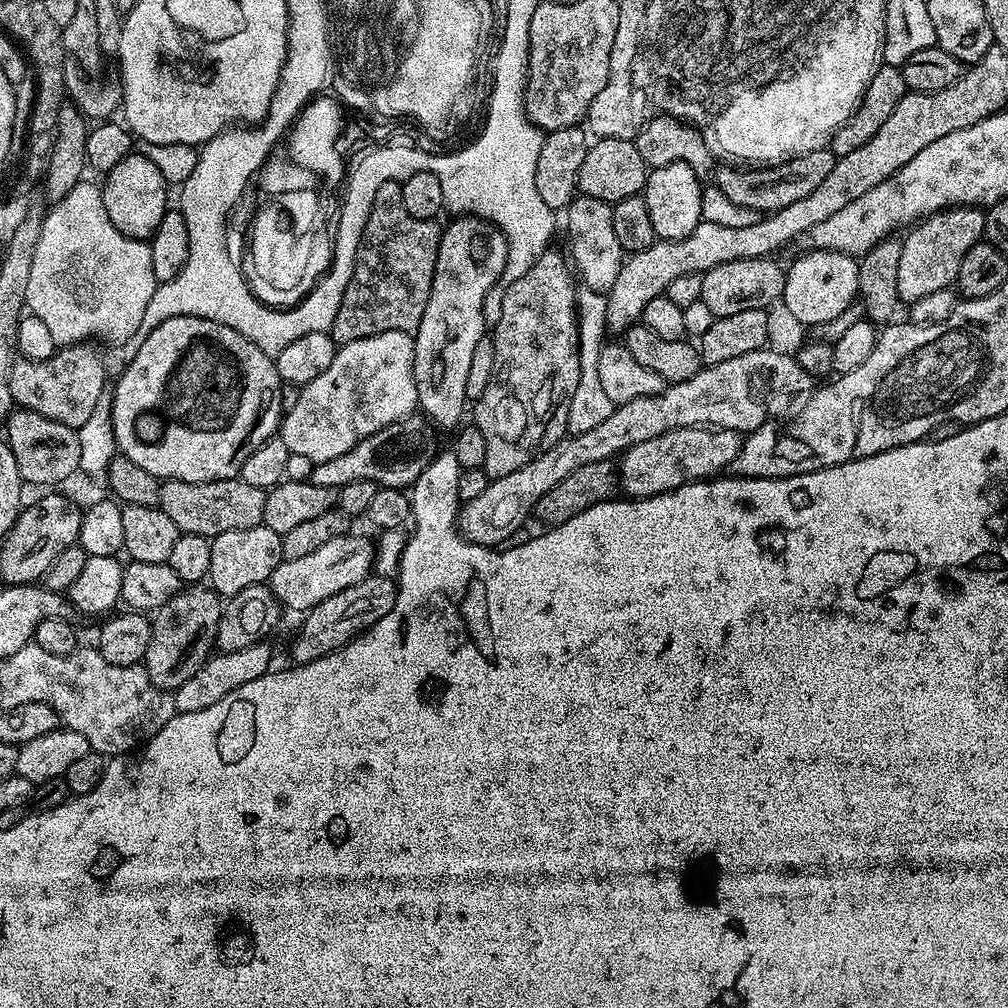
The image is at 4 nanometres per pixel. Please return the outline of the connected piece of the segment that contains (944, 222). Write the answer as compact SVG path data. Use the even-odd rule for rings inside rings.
M949 206L933 216L925 216L907 229L902 240L902 258L898 258L898 294L905 305L911 306L934 290L952 288L958 266L966 258L970 246L981 243L984 234L984 212L976 206Z

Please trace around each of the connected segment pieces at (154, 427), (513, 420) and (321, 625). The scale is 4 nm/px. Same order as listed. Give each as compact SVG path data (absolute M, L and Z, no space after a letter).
M179 316L166 318L158 330L150 330L150 338L138 346L138 354L123 365L124 373L116 380L116 389L111 389L113 436L119 455L134 462L142 470L157 477L161 482L165 480L181 480L182 482L210 482L211 480L230 480L240 475L242 462L262 446L262 442L272 439L277 435L282 423L282 409L280 407L280 385L282 383L276 361L267 356L254 342L242 338L238 330L230 330L230 326L222 326L218 322L210 322L206 318L197 316Z
M554 250L544 251L534 266L518 278L518 282L504 290L502 314L490 332L494 342L494 374L490 378L490 386L486 386L486 390L482 390L480 397L474 401L474 422L486 438L483 470L489 481L506 478L506 474L522 470L526 462L538 459L558 441L565 439L568 432L568 411L580 377L580 335L576 325L578 284L569 261L565 257L564 260Z
M369 574L362 582L346 586L346 590L338 590L338 594L308 609L301 619L305 620L301 622L300 629L292 640L291 663L296 666L309 664L326 654L344 648L355 636L365 632L367 628L374 627L382 618L386 618L395 601L396 581L390 576Z

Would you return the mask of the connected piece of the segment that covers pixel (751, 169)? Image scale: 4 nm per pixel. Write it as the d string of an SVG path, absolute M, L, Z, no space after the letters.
M831 147L819 148L810 154L802 154L793 160L787 160L784 164L774 164L771 166L733 166L731 163L724 164L715 169L714 183L730 198L730 202L735 202L737 206L746 206L750 210L767 214L777 212L786 206L798 202L801 198L806 198L806 194L814 194L818 186L830 175L830 170L834 170L837 157Z

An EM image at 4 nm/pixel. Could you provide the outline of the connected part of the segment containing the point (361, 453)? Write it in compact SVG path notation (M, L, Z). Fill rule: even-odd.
M423 415L407 416L406 419L367 436L346 454L338 454L338 458L330 458L330 462L313 464L311 481L318 486L330 486L337 490L346 486L346 482L355 480L373 480L376 485L385 488L407 489L422 474L426 463L424 447L428 444L427 427L429 425Z

